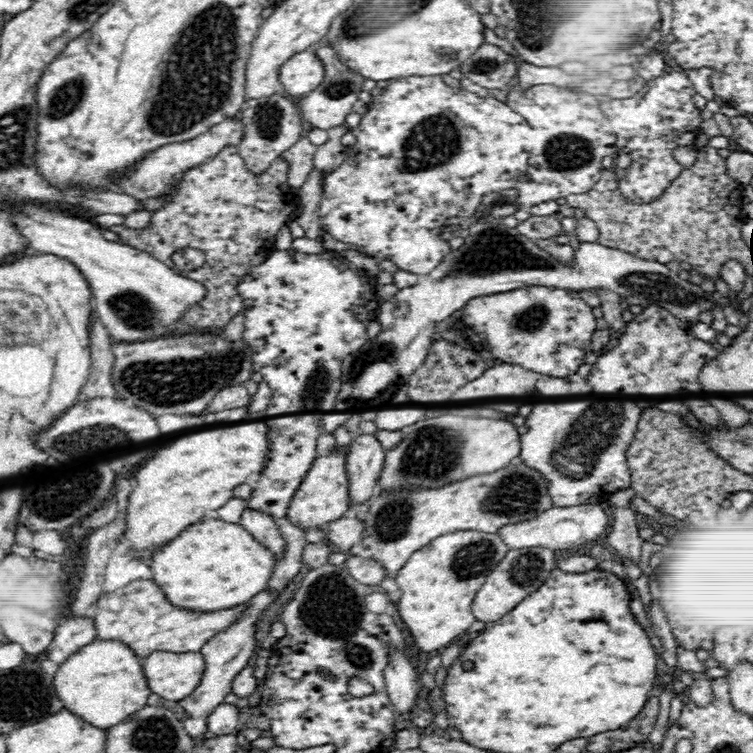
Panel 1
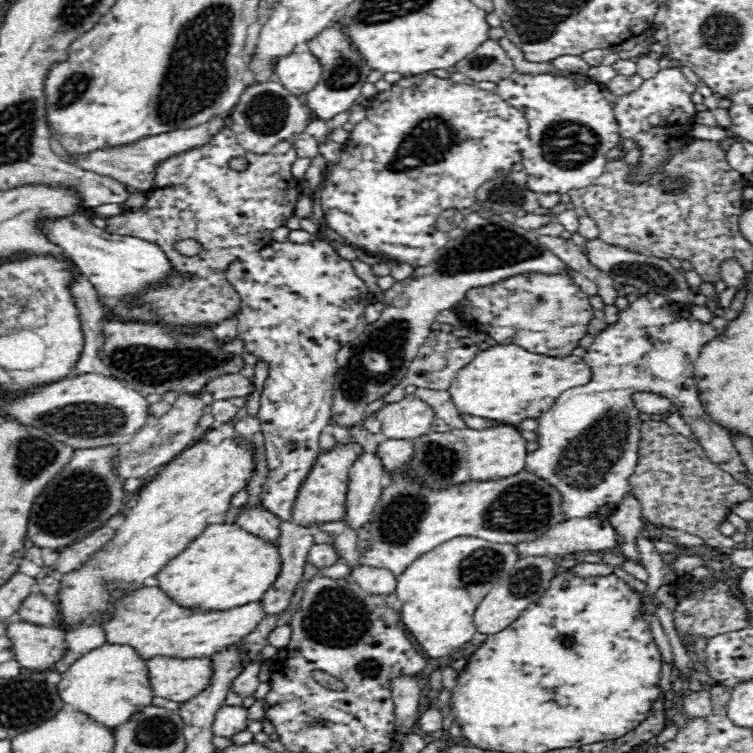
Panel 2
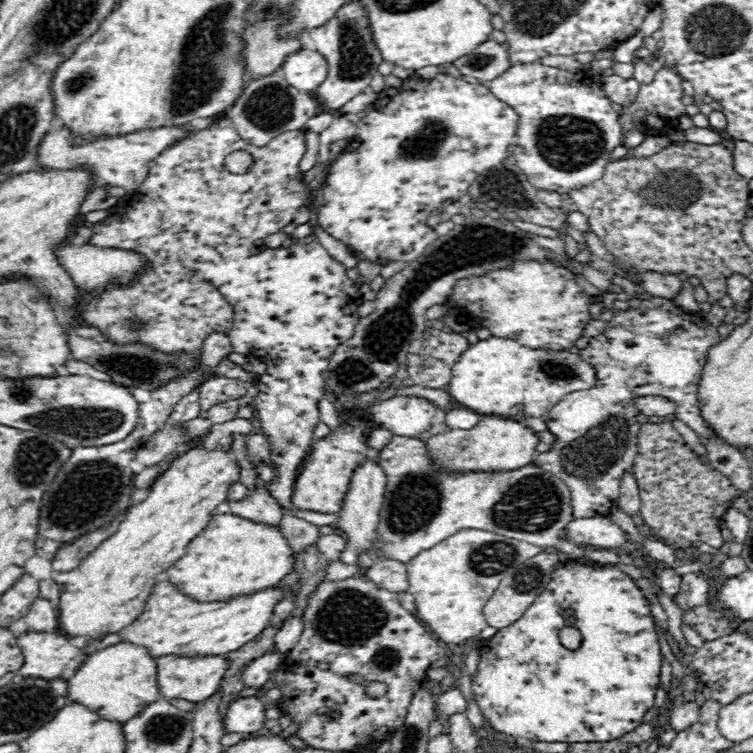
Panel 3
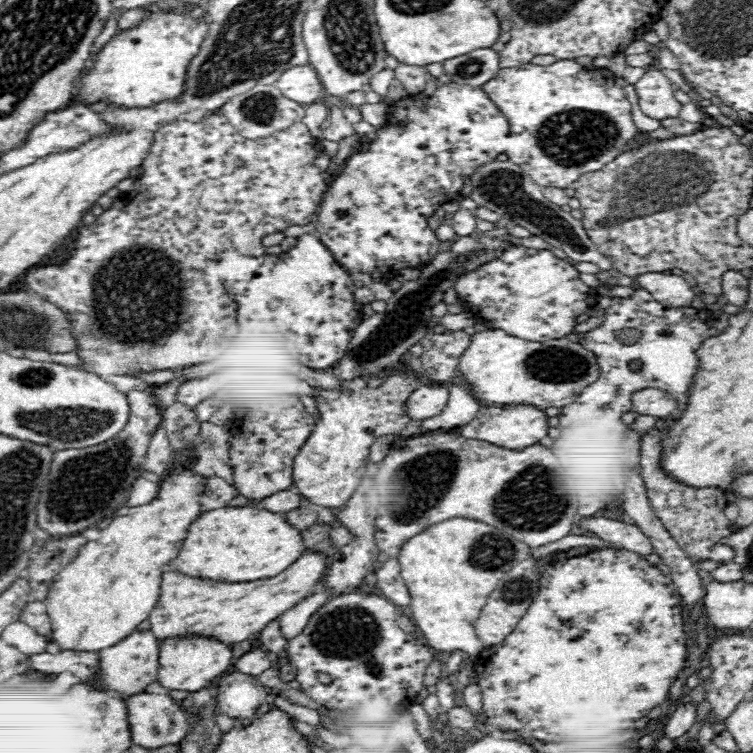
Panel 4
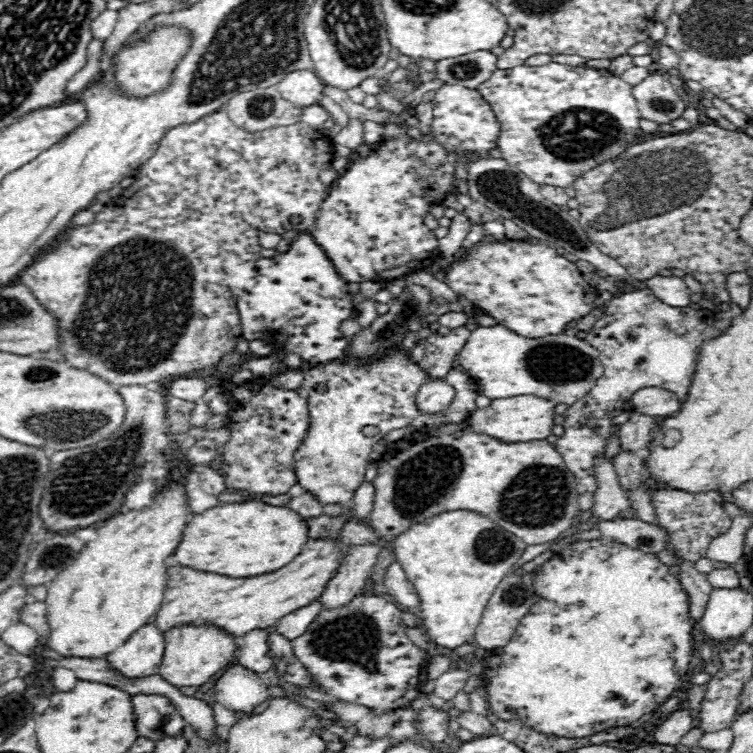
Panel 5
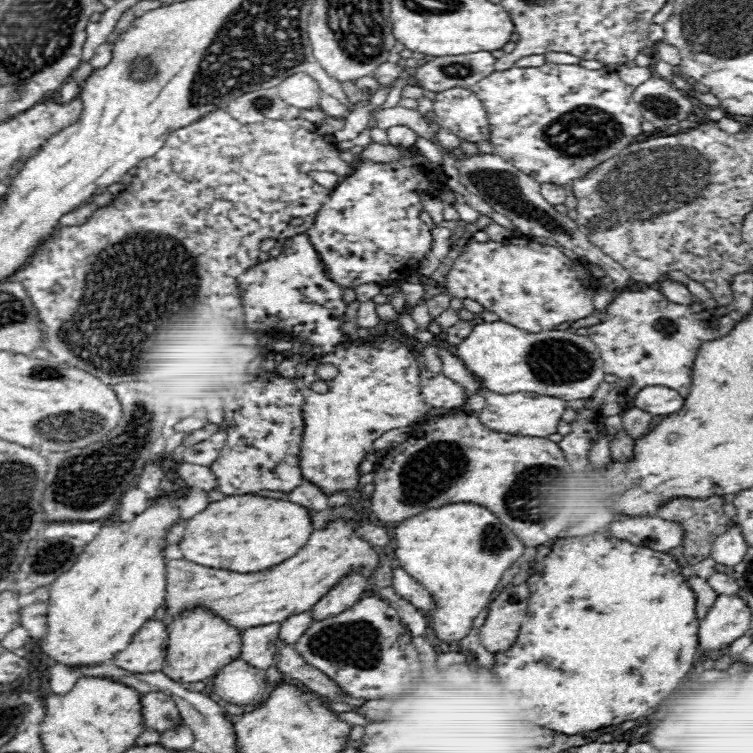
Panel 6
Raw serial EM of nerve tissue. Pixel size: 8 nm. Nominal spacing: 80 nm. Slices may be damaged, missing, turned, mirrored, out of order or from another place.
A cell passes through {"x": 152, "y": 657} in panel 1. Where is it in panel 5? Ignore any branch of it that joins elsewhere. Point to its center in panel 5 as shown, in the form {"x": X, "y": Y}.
{"x": 194, "y": 652}

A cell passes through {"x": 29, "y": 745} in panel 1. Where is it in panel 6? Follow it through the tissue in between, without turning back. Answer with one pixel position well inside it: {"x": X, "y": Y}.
{"x": 103, "y": 716}

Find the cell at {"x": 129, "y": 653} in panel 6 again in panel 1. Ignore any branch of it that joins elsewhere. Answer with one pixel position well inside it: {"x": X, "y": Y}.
{"x": 106, "y": 682}

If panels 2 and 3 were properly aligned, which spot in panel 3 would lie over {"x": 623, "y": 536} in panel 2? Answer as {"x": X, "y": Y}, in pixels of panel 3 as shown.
{"x": 621, "y": 536}

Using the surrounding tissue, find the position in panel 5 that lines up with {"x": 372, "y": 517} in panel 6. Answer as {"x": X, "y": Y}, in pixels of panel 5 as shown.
{"x": 372, "y": 517}

